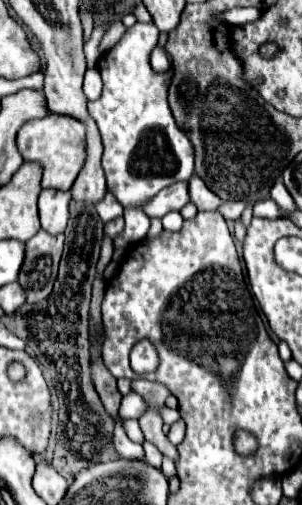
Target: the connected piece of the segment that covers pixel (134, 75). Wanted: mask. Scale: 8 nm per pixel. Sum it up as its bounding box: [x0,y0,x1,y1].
[89,22,193,208]

